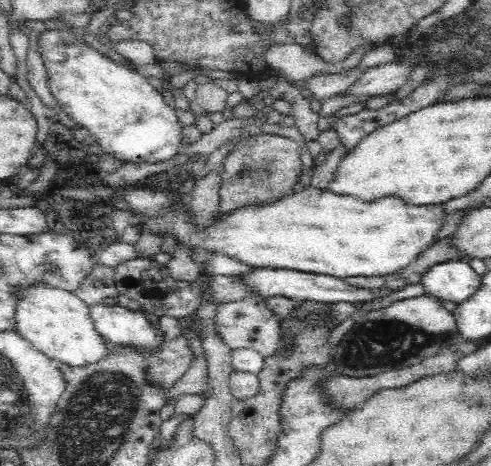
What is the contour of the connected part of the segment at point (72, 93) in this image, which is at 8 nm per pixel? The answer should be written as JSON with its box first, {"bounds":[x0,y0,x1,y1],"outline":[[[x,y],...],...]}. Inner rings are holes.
{"bounds":[39,30,182,163],"outline":[[[45,30],[39,34],[40,53],[48,70],[48,87],[60,104],[70,115],[74,123],[85,127],[100,145],[104,153],[114,155],[118,161],[125,163],[162,163],[178,155],[182,141],[182,125],[163,96],[148,83],[148,79],[126,65],[118,64],[96,49],[80,42],[72,32]]]}

